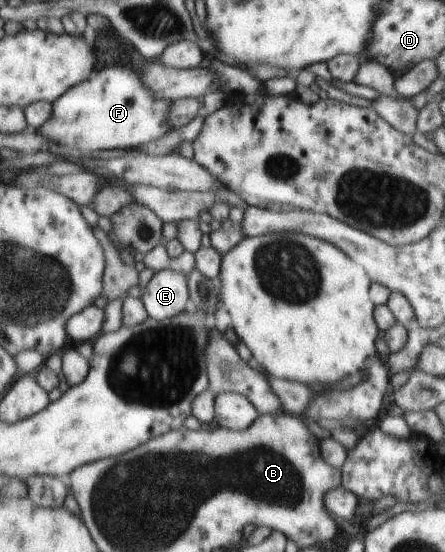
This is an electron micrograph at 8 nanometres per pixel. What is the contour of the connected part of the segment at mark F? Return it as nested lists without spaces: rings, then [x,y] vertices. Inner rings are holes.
[[[110,67],[95,72],[89,80],[70,88],[59,100],[52,103],[52,117],[42,123],[36,133],[46,137],[46,141],[52,145],[58,145],[68,151],[83,151],[98,153],[98,151],[126,151],[129,148],[138,148],[140,145],[156,141],[160,137],[168,135],[172,127],[166,123],[170,111],[170,101],[158,99],[142,85],[140,75],[130,67]]]

